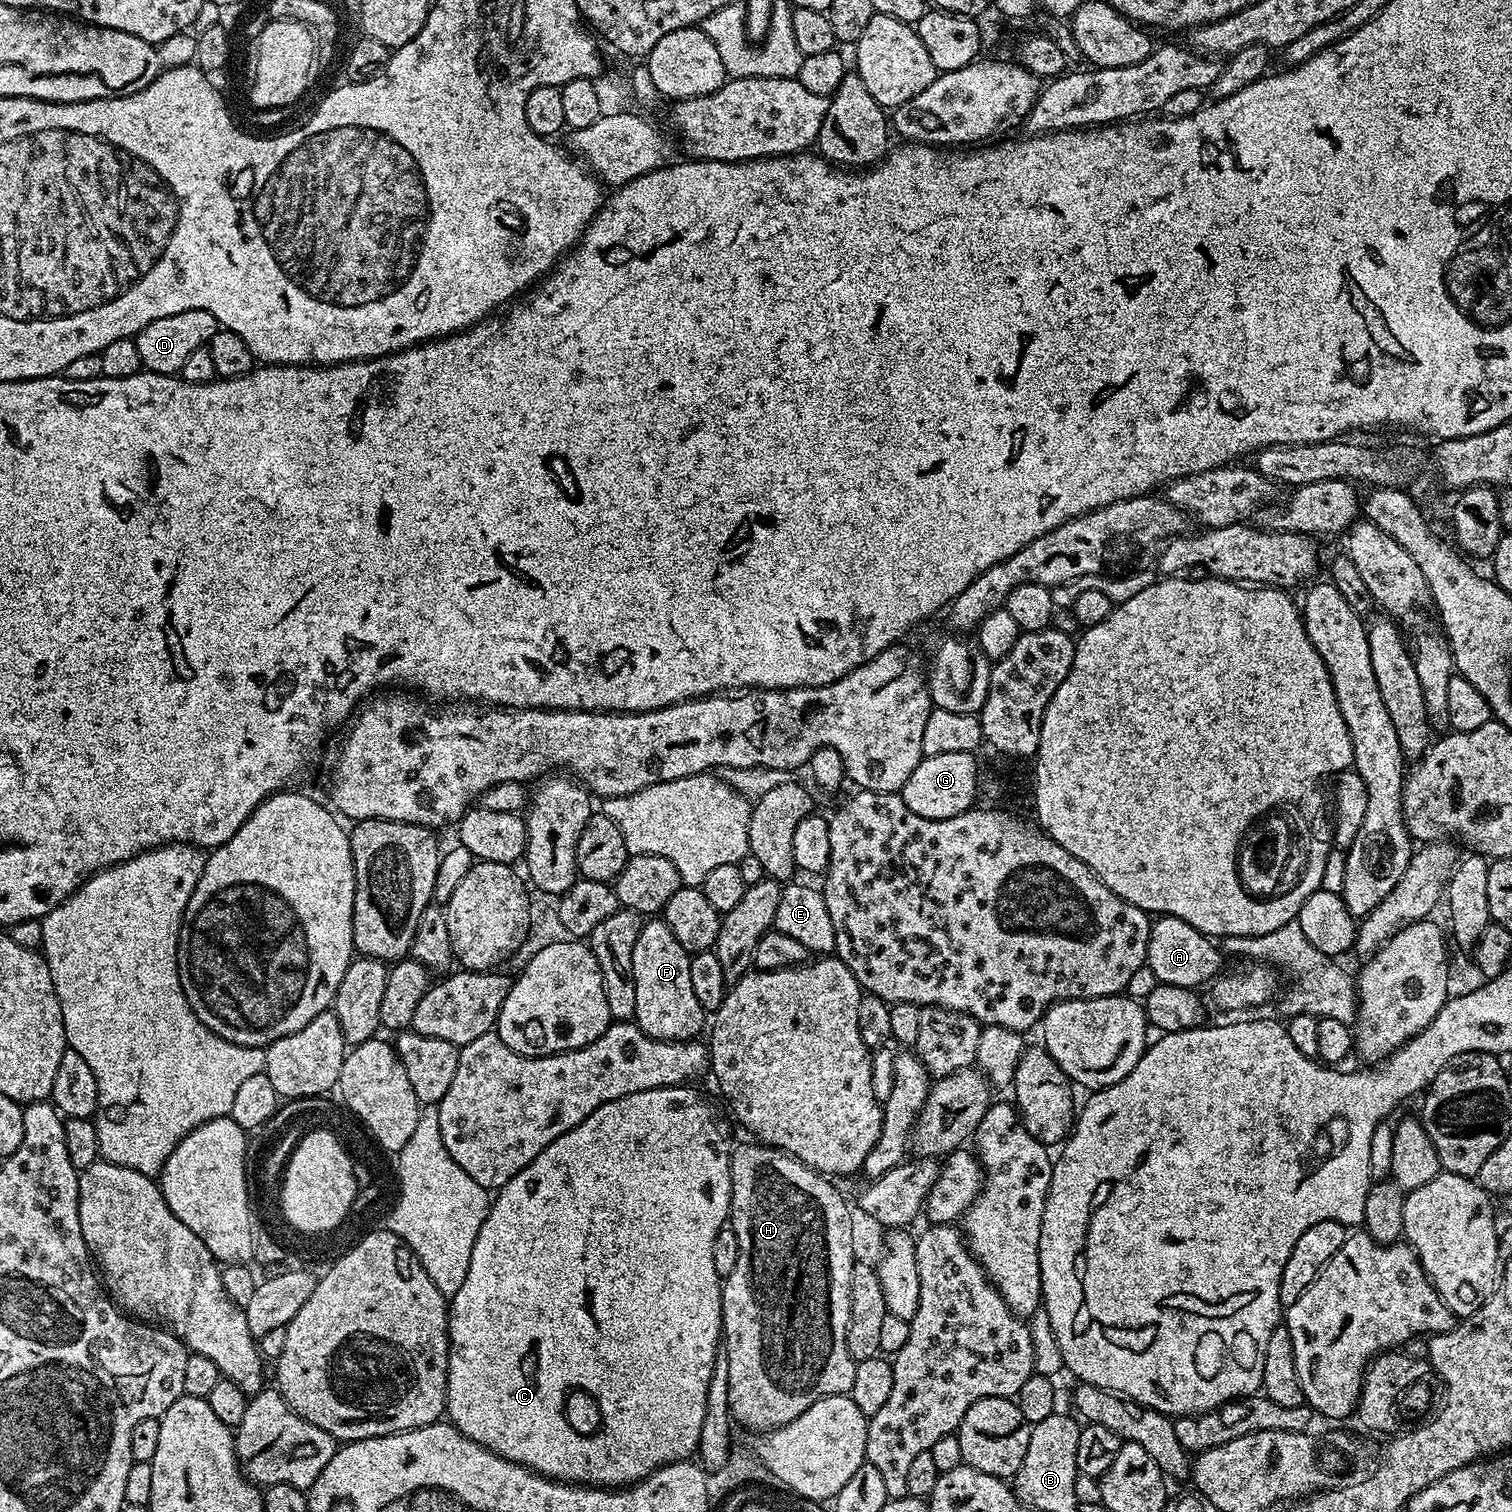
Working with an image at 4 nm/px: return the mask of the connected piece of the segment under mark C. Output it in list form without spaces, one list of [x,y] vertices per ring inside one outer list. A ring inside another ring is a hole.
[[[673,1086],[671,1088],[655,1088],[654,1090],[642,1090],[634,1094],[626,1094],[617,1100],[606,1102],[592,1111],[578,1126],[574,1126],[566,1134],[562,1134],[550,1146],[534,1158],[510,1182],[506,1182],[495,1193],[491,1201],[486,1222],[482,1222],[482,1230],[478,1230],[478,1238],[474,1242],[474,1254],[470,1254],[470,1270],[466,1270],[466,1279],[458,1289],[458,1294],[450,1297],[448,1306],[448,1385],[446,1386],[447,1423],[452,1424],[466,1438],[478,1442],[486,1450],[498,1454],[515,1464],[522,1464],[525,1468],[532,1469],[550,1480],[565,1484],[582,1484],[594,1488],[622,1488],[630,1484],[636,1484],[645,1480],[647,1476],[655,1472],[661,1464],[672,1464],[676,1460],[689,1459],[697,1451],[699,1446],[699,1434],[702,1431],[702,1420],[706,1415],[707,1386],[714,1370],[715,1358],[722,1348],[722,1277],[714,1268],[714,1240],[720,1228],[725,1227],[732,1210],[732,1149],[728,1144],[728,1136],[724,1133],[724,1124],[716,1117],[716,1112],[692,1089],[692,1086]],[[588,1403],[588,1428],[580,1424],[580,1416],[572,1412],[575,1404]]]

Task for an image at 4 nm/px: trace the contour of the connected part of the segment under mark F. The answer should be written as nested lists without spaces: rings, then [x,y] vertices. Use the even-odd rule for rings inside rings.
[[[648,918],[644,920],[642,930],[638,934],[638,942],[634,942],[634,994],[638,997],[638,1006],[636,1007],[636,1015],[634,1022],[644,1031],[647,1036],[655,1040],[690,1040],[699,1037],[700,1031],[705,1031],[706,1014],[702,1010],[702,1006],[698,1006],[698,997],[694,995],[694,985],[690,982],[690,962],[692,956],[682,946],[682,942],[678,942],[678,938],[674,938],[674,930],[670,930],[670,926],[662,918]]]

